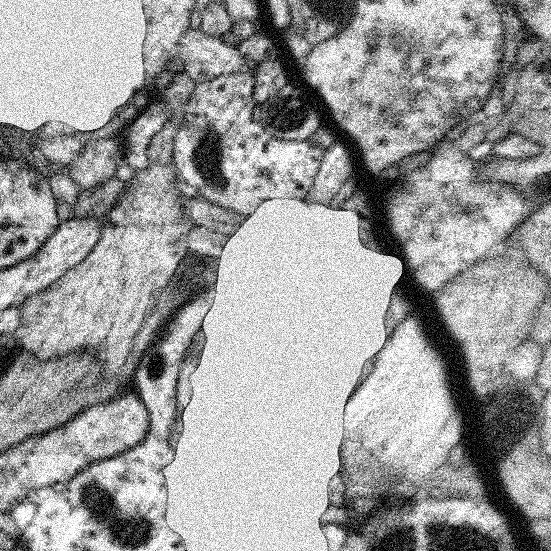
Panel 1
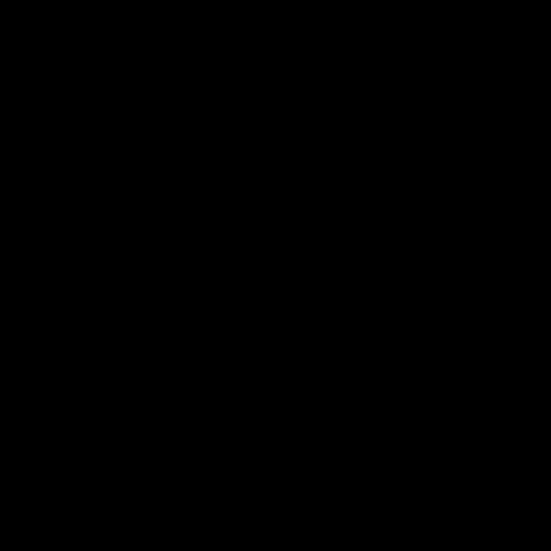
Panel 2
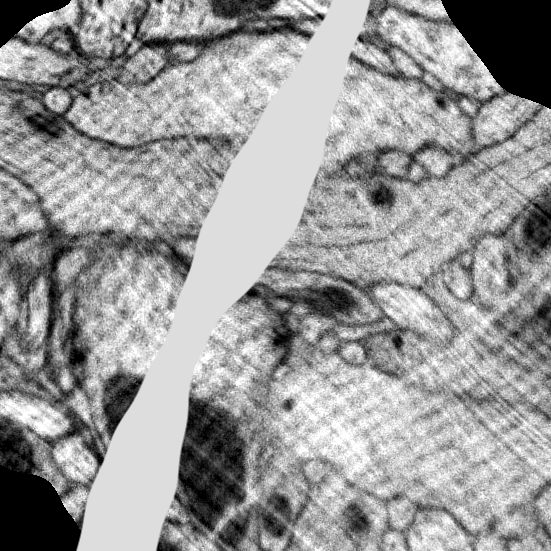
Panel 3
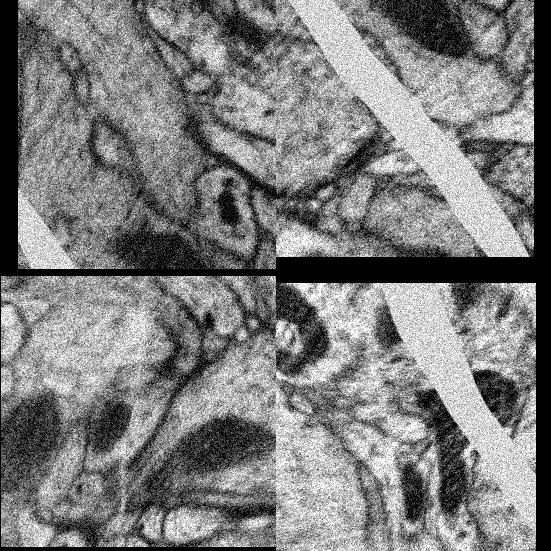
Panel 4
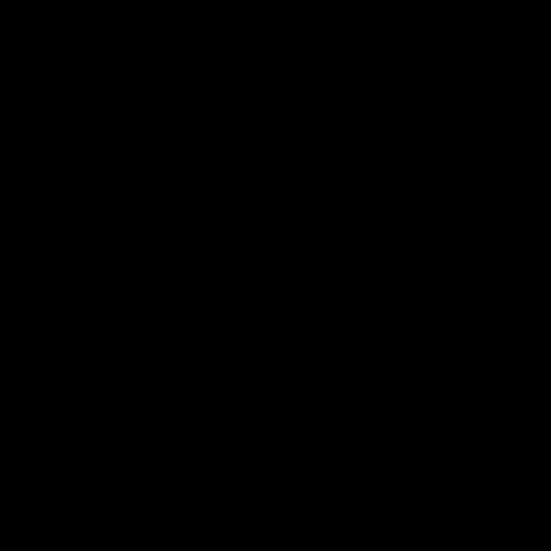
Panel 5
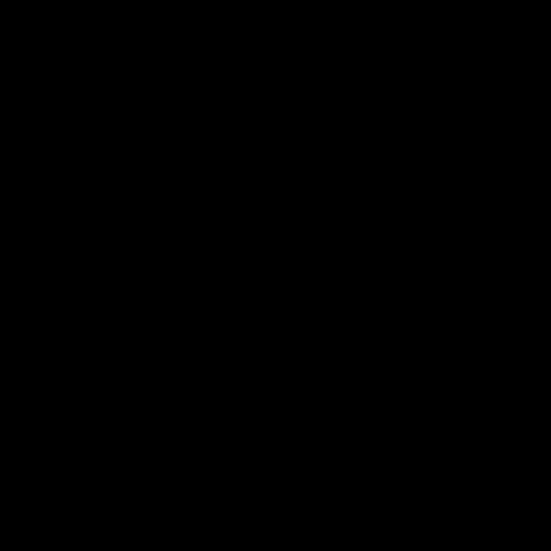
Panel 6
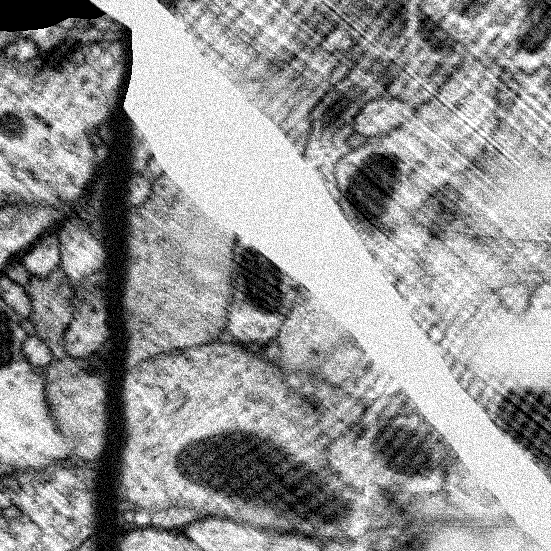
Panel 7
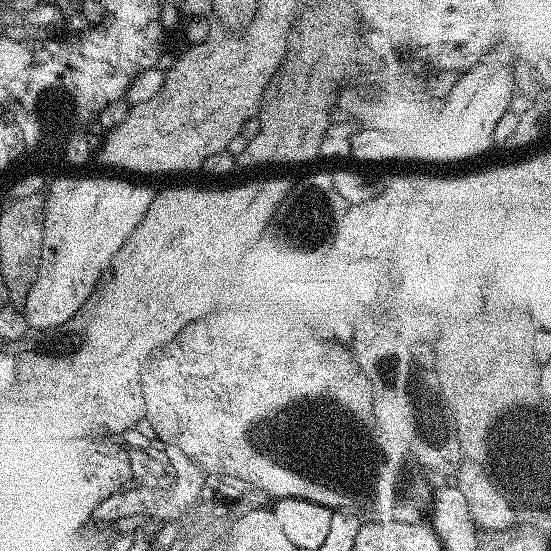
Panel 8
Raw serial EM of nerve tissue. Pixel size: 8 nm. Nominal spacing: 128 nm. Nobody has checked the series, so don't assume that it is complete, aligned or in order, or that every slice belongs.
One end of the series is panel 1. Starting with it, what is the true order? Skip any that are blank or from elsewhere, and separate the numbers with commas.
1, 3, 8, 7, 4

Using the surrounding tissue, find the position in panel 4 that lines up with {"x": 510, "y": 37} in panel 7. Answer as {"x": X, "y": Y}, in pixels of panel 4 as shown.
{"x": 285, "y": 353}

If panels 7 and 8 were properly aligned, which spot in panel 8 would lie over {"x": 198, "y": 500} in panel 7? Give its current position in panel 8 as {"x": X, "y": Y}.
{"x": 281, "y": 475}

